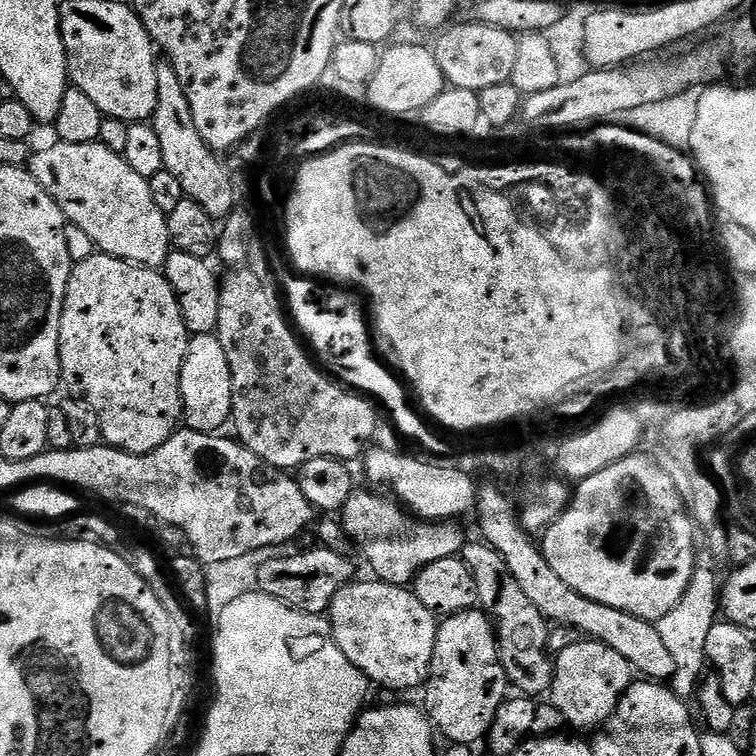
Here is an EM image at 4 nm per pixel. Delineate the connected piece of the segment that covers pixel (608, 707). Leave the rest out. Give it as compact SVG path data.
M580 638L577 644L568 644L560 653L554 656L554 671L552 674L552 687L550 689L550 703L562 715L564 715L565 725L576 728L599 729L612 715L618 706L618 702L624 696L625 690L634 682L633 666L612 649L599 640L591 638Z

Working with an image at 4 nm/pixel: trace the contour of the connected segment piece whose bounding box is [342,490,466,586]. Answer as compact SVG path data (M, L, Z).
M354 490L342 510L342 523L353 545L372 567L371 575L387 584L408 586L430 562L455 556L463 549L465 533L452 522L429 522L409 514L395 499L379 496L379 491Z

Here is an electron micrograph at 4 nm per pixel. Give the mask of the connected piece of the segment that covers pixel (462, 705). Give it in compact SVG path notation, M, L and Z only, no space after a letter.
M483 611L459 612L439 621L432 670L423 692L423 711L435 731L439 735L441 732L448 742L476 746L487 737L498 710L509 695L510 685L500 664L494 625Z

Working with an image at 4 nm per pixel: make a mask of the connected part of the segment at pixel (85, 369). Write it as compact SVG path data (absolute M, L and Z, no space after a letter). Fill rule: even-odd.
M103 254L72 265L60 323L60 379L75 399L83 400L98 414L107 447L132 456L150 454L181 427L184 403L180 375L189 339L178 298L163 271Z

